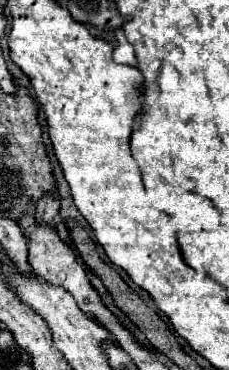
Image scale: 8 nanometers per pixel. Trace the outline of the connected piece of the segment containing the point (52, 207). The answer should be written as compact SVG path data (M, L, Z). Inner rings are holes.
M52 191L52 193L42 195L42 199L38 201L38 213L36 213L36 217L38 217L40 221L56 227L54 217L56 217L56 213L60 211L60 201L62 201L62 199L60 199L58 191Z

